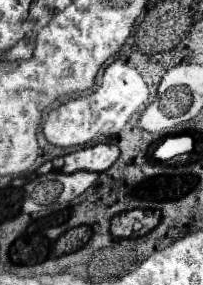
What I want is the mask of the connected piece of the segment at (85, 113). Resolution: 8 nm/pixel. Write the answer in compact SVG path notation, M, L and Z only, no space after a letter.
M114 61L112 65L106 67L104 73L106 75L104 75L104 81L100 87L96 87L94 91L90 91L78 99L70 99L68 103L64 103L48 113L42 131L44 131L44 137L52 145L58 145L58 147L84 145L102 135L106 135L106 137L118 135L126 127L130 117L140 115L146 109L148 85L144 83L138 69L134 69L122 61Z

